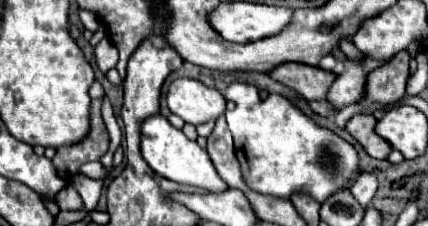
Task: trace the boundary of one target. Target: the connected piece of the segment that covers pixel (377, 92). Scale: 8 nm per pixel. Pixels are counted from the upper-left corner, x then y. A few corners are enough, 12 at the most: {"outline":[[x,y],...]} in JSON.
{"outline":[[409,53],[393,55],[367,75],[363,99],[343,107],[343,127],[375,103],[389,105],[405,95]]}

